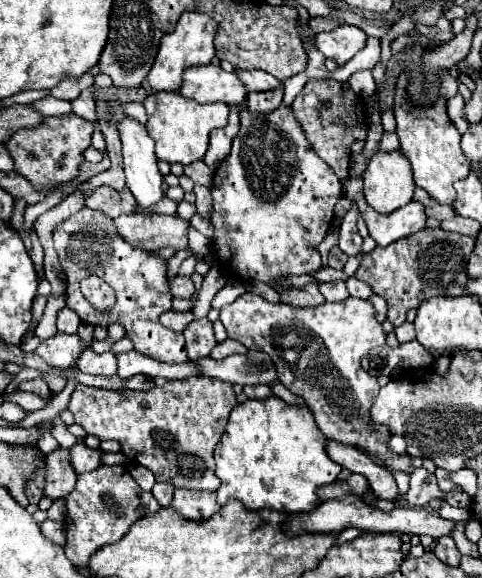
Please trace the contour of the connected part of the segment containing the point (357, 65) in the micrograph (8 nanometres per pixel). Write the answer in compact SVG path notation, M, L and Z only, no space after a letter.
M368 37L364 49L362 49L360 53L356 53L354 59L348 61L344 67L340 67L338 71L334 71L332 77L334 77L336 81L342 81L342 83L344 83L344 81L348 81L350 75L354 75L356 71L372 70L380 61L382 61L382 59L380 59L380 39Z

